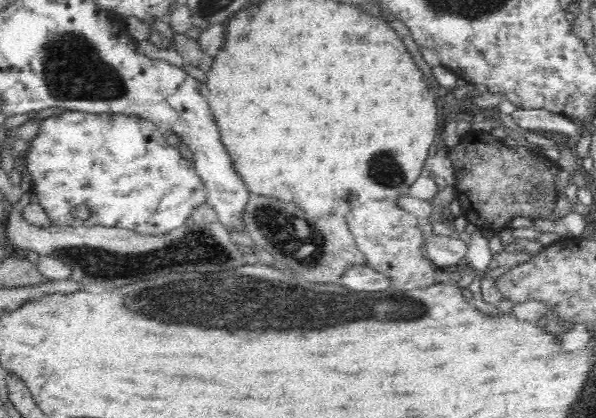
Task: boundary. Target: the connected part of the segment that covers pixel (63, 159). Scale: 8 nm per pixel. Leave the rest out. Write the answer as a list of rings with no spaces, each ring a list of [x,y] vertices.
[[[66,110],[59,116],[50,116],[41,123],[40,131],[33,135],[32,147],[28,149],[27,162],[28,170],[34,181],[34,189],[40,197],[40,206],[44,208],[48,217],[55,225],[71,227],[108,227],[128,229],[142,234],[166,234],[182,225],[186,219],[192,216],[194,209],[207,201],[207,190],[204,181],[196,172],[196,165],[188,162],[174,145],[168,145],[164,135],[155,123],[138,116],[127,116],[122,114],[89,114]]]

